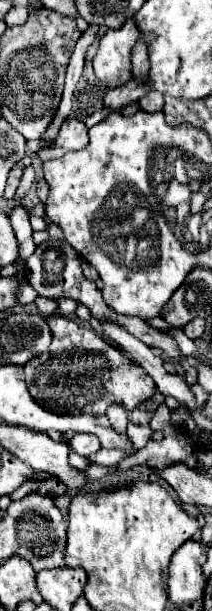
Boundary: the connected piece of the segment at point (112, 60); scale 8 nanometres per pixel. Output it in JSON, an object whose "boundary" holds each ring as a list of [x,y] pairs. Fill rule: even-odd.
{"boundary":[[[129,18],[123,28],[107,30],[93,58],[95,76],[107,88],[125,86],[131,80],[131,48],[139,38],[139,30]]]}

